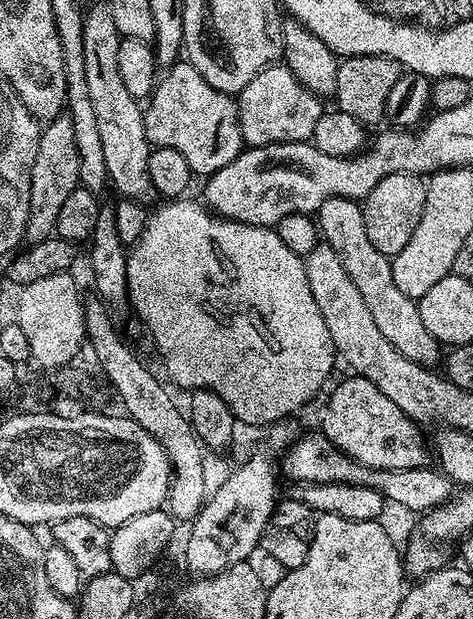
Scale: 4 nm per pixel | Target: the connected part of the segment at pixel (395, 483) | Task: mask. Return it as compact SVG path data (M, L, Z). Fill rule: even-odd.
M320 433L302 434L289 444L280 456L279 471L293 483L346 483L365 485L375 489L390 504L398 503L409 511L424 513L432 507L439 507L449 500L455 490L453 480L448 479L436 466L416 467L415 469L375 469L355 461L347 453L340 451L327 436ZM285 455L285 456L284 456Z

